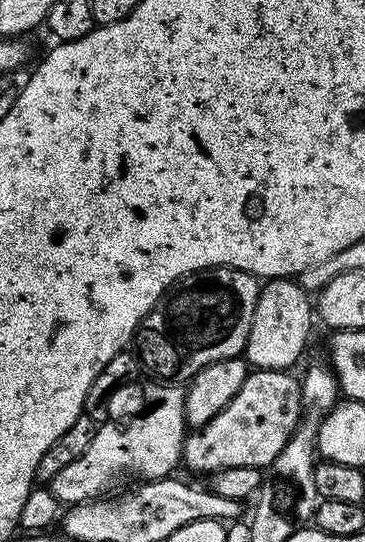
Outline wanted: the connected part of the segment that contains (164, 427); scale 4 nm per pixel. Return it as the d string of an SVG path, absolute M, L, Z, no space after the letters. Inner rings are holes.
M154 384L158 386L146 386L142 390L142 407L135 414L122 418L119 422L107 420L99 425L96 436L92 436L92 444L80 456L80 460L72 460L72 464L66 465L55 478L48 484L48 489L56 496L59 504L67 507L77 506L79 502L89 502L97 499L117 478L125 474L135 474L138 480L153 480L164 478L175 473L182 461L182 446L186 443L188 427L184 416L184 404L186 392L178 384Z

